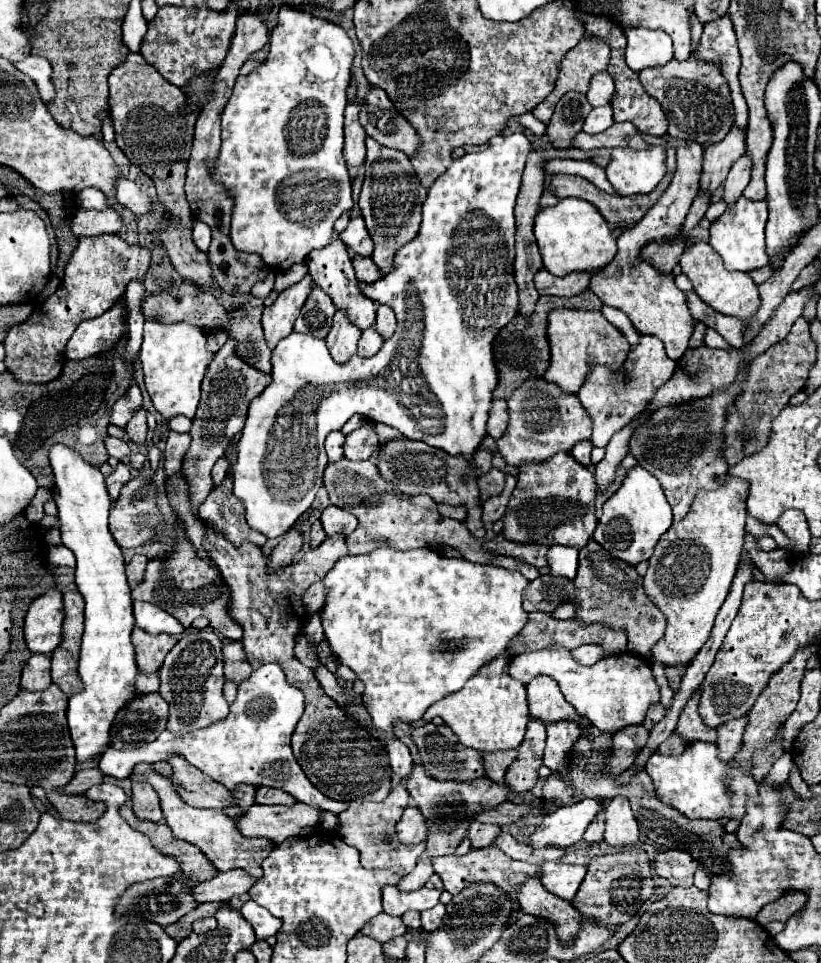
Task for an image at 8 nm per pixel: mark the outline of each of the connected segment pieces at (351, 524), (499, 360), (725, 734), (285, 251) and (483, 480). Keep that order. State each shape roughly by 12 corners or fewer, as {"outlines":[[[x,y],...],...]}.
{"outlines":[[[327,506],[321,524],[327,536],[351,534],[357,518],[339,506]],[[591,288],[539,296],[539,312],[517,314],[493,342],[493,398],[507,400],[549,366],[547,316],[555,308],[601,310]],[[747,716],[717,728],[719,758],[731,762],[743,746]],[[283,6],[213,180],[285,272],[353,206],[347,32]],[[497,468],[479,476],[481,500],[501,494],[505,474]]]}

